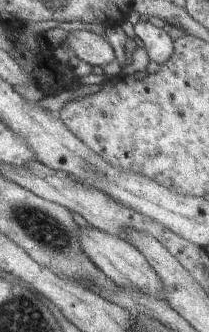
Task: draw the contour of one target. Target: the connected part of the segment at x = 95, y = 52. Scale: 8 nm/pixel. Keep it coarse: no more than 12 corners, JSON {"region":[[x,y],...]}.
{"region":[[71,31],[63,45],[91,67],[115,61],[103,35]]}

